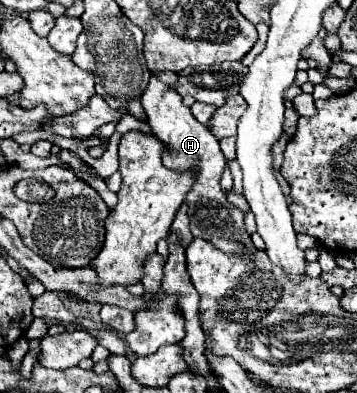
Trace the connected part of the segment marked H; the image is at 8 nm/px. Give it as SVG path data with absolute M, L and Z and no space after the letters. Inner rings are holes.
M151 74L151 80L141 96L141 104L145 108L147 124L151 126L153 134L169 148L169 152L163 154L165 166L169 166L173 170L189 170L193 166L199 168L197 180L185 198L185 202L189 204L189 220L191 220L193 236L201 236L201 238L213 242L219 250L225 250L231 254L253 252L255 246L243 228L243 212L237 210L225 198L225 194L219 186L221 172L227 166L225 156L219 148L219 140L209 132L207 126L201 126L193 118L191 108L183 104L183 98L177 94L177 90L173 90L169 84L161 82L157 74Z

